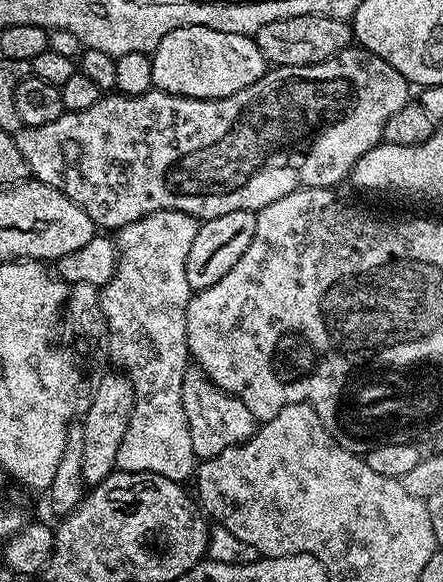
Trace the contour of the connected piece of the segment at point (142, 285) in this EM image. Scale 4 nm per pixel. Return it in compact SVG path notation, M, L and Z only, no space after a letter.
M158 210L130 222L115 233L117 258L114 278L99 289L102 314L108 327L108 352L117 369L127 376L136 397L126 426L126 438L118 446L116 467L122 472L149 472L162 474L162 478L187 481L195 473L198 461L194 445L190 443L190 430L186 410L182 410L182 374L190 366L188 339L186 338L186 310L194 295L190 282L186 282L186 258L190 258L190 245L200 224L194 217L178 210Z

